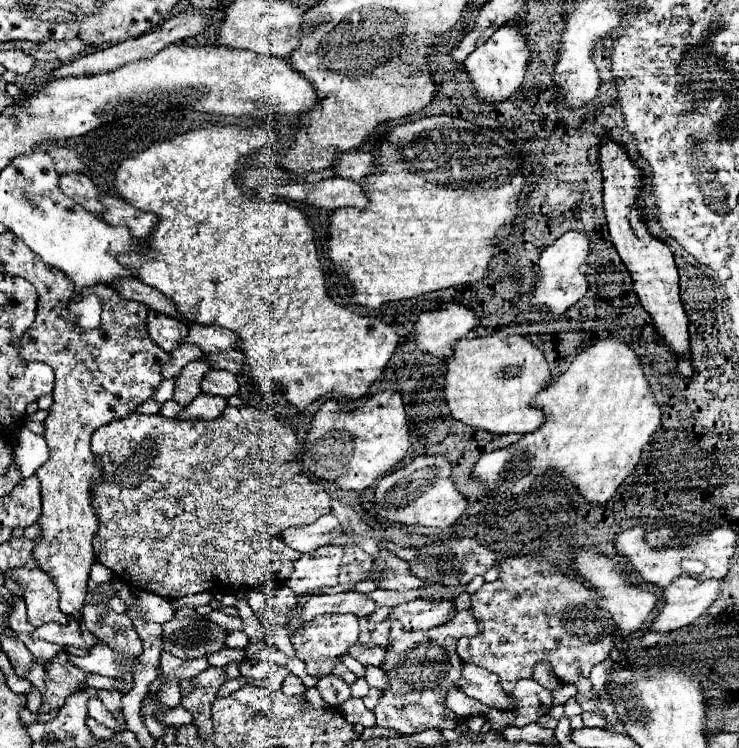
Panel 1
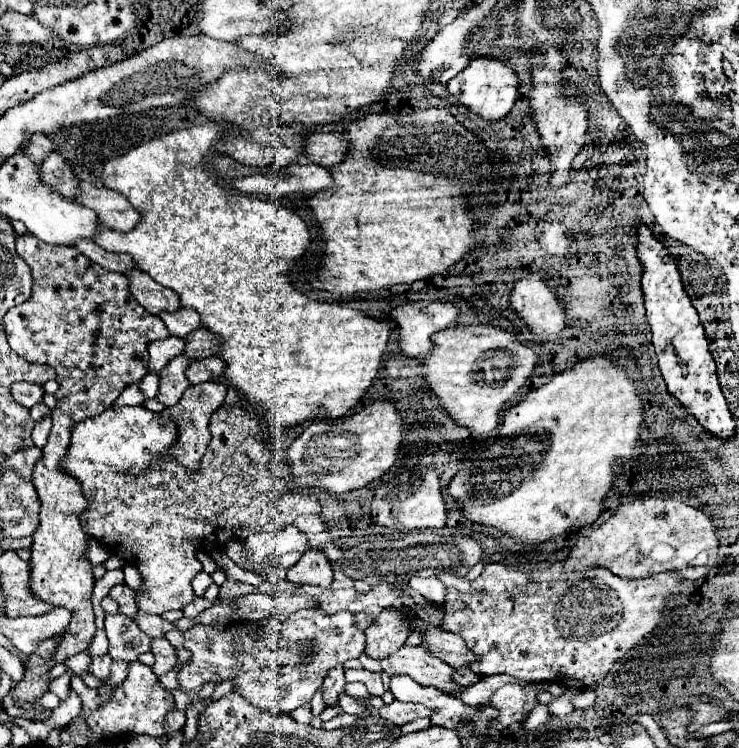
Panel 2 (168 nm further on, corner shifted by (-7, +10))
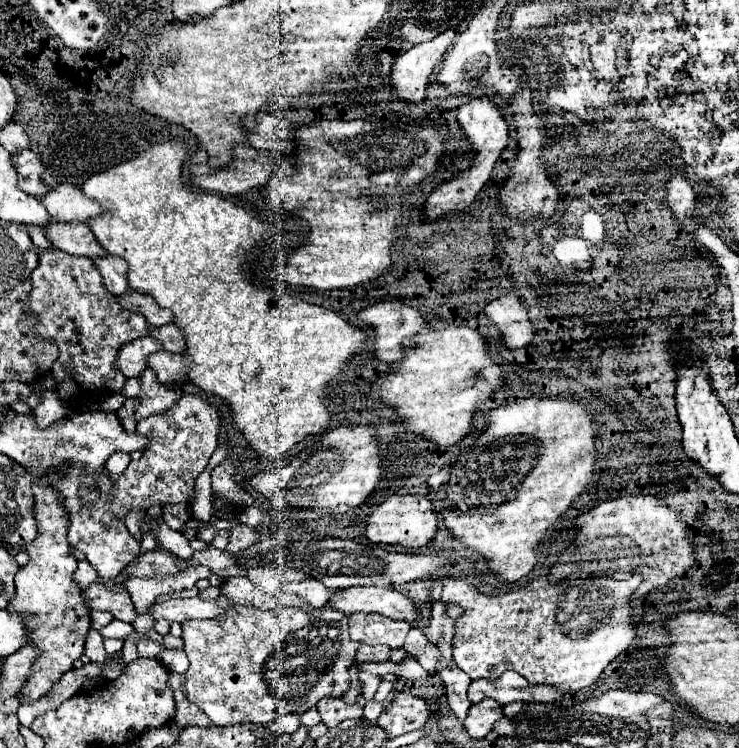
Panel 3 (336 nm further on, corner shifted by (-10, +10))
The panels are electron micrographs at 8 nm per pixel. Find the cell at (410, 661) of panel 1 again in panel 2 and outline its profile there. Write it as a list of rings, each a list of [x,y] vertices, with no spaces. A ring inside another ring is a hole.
[[[395,699],[391,704],[385,704],[379,710],[379,716],[397,726],[403,726],[415,718],[427,718],[431,714],[429,714],[429,708],[423,704],[405,703]]]

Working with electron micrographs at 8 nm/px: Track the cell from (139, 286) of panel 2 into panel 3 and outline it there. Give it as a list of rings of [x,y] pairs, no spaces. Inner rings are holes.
[[[100,256],[100,258],[92,258],[94,268],[102,274],[102,284],[106,286],[106,290],[114,296],[128,292],[130,288],[126,286],[126,262],[118,256]]]

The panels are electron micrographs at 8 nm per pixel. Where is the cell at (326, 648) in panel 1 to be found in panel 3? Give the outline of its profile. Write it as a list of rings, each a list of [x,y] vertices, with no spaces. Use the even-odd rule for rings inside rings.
[[[230,608],[226,610],[222,616],[218,618],[210,618],[210,620],[186,620],[182,622],[182,638],[184,638],[184,652],[190,658],[190,668],[186,672],[186,696],[192,704],[196,704],[216,726],[236,726],[236,724],[270,724],[276,722],[280,716],[286,714],[304,714],[310,708],[314,708],[318,704],[320,698],[340,698],[346,694],[348,686],[350,686],[350,666],[354,664],[354,656],[358,650],[358,642],[350,642],[350,636],[346,634],[346,622],[348,616],[326,608],[326,610],[300,610],[300,608],[278,608],[278,610],[260,610],[260,608]]]

